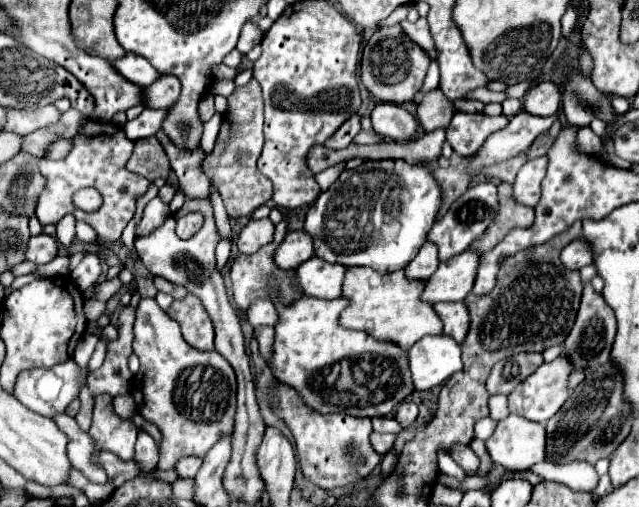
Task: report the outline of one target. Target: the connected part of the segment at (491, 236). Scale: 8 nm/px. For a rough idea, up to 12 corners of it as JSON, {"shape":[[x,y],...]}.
{"shape":[[497,185],[499,207],[485,233],[469,245],[481,253],[507,231],[535,219],[531,207],[511,201],[511,185]]}

